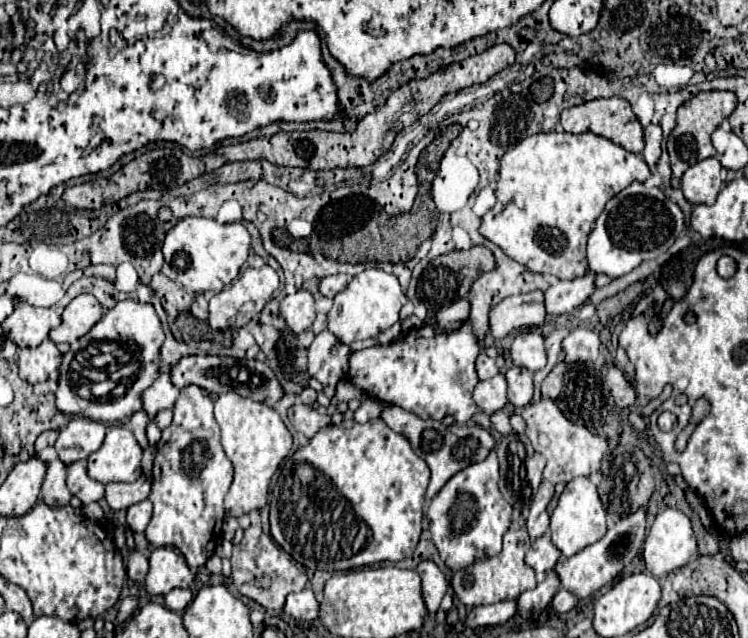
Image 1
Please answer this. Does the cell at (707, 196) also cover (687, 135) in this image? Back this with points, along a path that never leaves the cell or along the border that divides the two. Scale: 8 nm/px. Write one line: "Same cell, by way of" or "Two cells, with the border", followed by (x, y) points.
Two cells, with the border (679, 185), (682, 175), (694, 163), (716, 156)

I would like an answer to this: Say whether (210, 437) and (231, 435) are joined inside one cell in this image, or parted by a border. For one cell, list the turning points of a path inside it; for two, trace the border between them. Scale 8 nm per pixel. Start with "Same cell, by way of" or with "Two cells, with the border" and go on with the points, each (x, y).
Two cells, with the border (214, 397), (213, 414), (220, 426), (221, 444), (226, 457), (228, 457), (233, 465), (233, 481), (224, 501), (224, 509), (228, 515)

